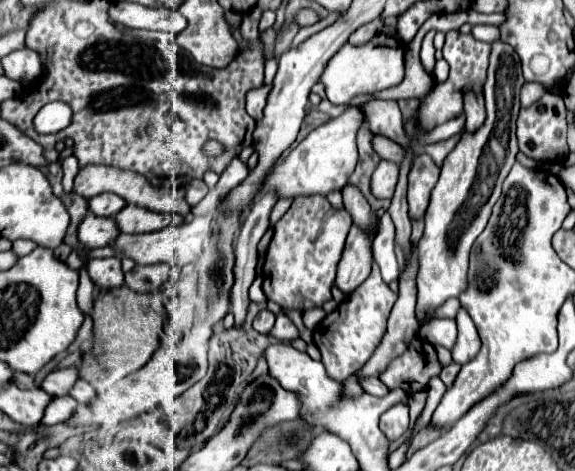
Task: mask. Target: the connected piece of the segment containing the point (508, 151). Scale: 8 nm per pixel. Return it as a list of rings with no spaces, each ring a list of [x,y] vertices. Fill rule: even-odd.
[[[497,41],[491,47],[491,63],[483,89],[487,119],[475,133],[463,133],[457,147],[447,155],[425,215],[425,233],[417,247],[417,319],[421,323],[429,319],[429,311],[435,311],[447,299],[459,297],[465,291],[471,245],[485,229],[491,209],[501,195],[501,185],[519,151],[515,121],[521,109],[519,89],[525,83],[521,61],[513,47],[503,41]]]

